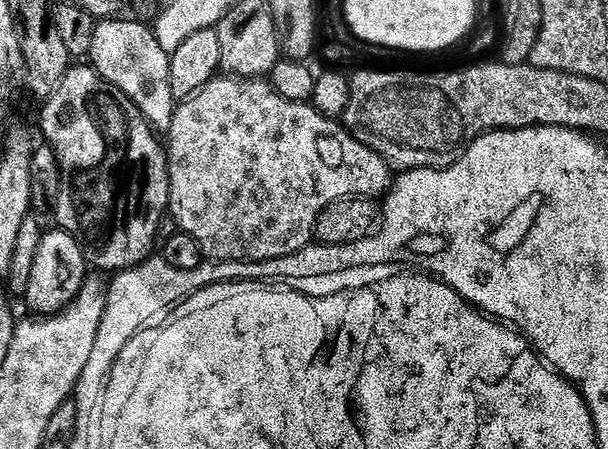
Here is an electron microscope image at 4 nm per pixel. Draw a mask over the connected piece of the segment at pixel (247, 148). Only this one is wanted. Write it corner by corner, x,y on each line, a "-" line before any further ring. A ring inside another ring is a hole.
220,75
189,101
179,102
174,119
166,130
166,152
168,178
170,179
168,213
171,220
172,217
176,220
175,228
179,232
190,235
190,239
194,239
194,243
198,243
205,258
212,263
259,263
294,255
298,251
308,248
316,232
318,215
327,205
347,197
379,198
381,195
387,194
394,180
393,174
388,174
389,162
375,153
373,149
367,149
362,143
353,139
343,124
337,123
333,118
323,117
310,103
282,99
282,95
275,93
271,84
264,79
237,79
231,75

